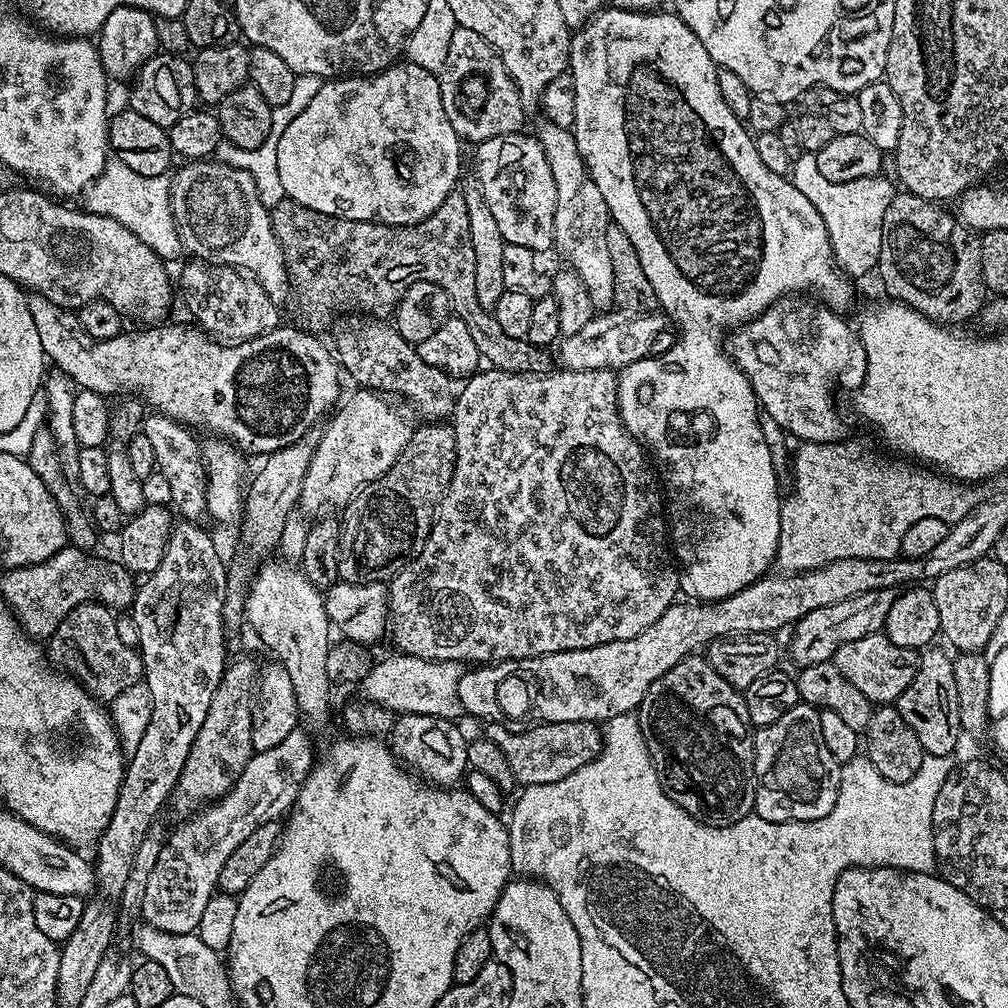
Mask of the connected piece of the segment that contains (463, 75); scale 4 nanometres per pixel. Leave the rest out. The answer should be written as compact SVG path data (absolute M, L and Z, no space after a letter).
M457 26L454 38L450 38L450 50L446 54L446 66L438 73L442 90L442 110L446 110L446 118L450 118L450 126L460 135L461 141L479 142L495 136L510 136L521 131L524 124L525 101L520 99L520 91L510 78L506 66L502 66L502 58L491 44L485 42L474 30L466 30Z

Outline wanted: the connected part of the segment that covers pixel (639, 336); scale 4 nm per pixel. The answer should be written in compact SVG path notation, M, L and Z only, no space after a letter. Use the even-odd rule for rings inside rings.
M608 310L603 314L593 315L590 322L586 322L583 330L578 330L578 334L570 334L559 341L560 360L565 369L570 372L585 372L586 370L602 370L610 368L613 370L627 370L634 362L644 359L649 355L650 344L657 337L658 332L666 328L666 320L660 314L629 314L627 311L616 312Z

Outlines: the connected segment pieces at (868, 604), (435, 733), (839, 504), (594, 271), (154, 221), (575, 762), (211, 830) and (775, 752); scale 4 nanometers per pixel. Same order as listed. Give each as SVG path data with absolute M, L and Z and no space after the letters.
M895 588L866 590L866 594L846 598L846 602L834 602L834 606L810 610L810 614L797 620L791 629L793 662L800 668L826 664L835 657L838 646L846 646L846 642L854 642L858 638L866 638L872 632L883 633L886 614L890 614L890 606L894 606L897 595Z
M409 712L397 715L393 719L390 733L392 753L409 773L415 774L429 786L451 788L459 785L462 777L469 771L469 737L460 733L458 725L459 723L442 720L438 716L423 716Z
M804 442L799 445L800 449L795 449L794 455L791 457L790 469L792 493L788 497L785 495L780 505L780 529L778 530L778 546L776 547L774 564L781 573L809 572L815 568L821 568L827 564L842 562L843 560L897 559L900 556L900 540L906 534L906 530L910 530L910 526L914 526L914 522L918 522L920 518L942 518L942 522L946 522L951 526L958 523L962 518L966 518L966 514L970 514L970 510L975 508L982 499L982 493L976 489L979 487L969 486L964 482L953 482L951 479L945 478L927 467L917 466L915 463L905 462L900 458L892 458L896 460L879 460L872 452L863 452L860 448L847 448L846 445L847 443L844 442L833 442L831 444L809 444Z
M544 122L541 125L534 136L540 141L546 162L550 162L550 174L554 174L556 209L552 239L555 247L560 247L561 254L568 259L565 260L567 267L582 278L582 286L586 286L590 294L593 309L611 309L618 289L614 286L614 266L610 266L610 253L606 246L606 230L610 223L606 198L602 198L598 186L594 186L594 178L588 173L582 154L578 154L571 131L557 124Z
M112 158L102 174L82 193L83 207L99 216L114 218L129 228L140 240L146 242L153 252L165 262L182 256L180 235L172 213L172 185L167 175L143 176L134 174L126 162Z
M590 720L536 722L528 726L525 732L511 732L505 724L507 723L489 723L486 736L487 739L494 742L494 746L498 746L498 750L502 750L502 754L506 754L506 762L510 762L510 770L514 774L514 778L524 786L529 784L549 784L550 782L566 780L570 774L574 774L574 770L578 770L582 766L586 766L590 761L597 759L604 747L604 737L601 729Z
M297 726L290 734L286 734L286 738L282 738L282 742L278 742L278 746L252 755L250 762L246 764L246 770L242 770L238 782L225 796L189 815L185 819L188 821L181 828L176 828L173 832L171 829L162 854L158 854L152 883L144 896L143 919L158 930L166 930L170 934L196 932L200 926L202 910L206 910L206 902L217 895L226 858L230 858L230 854L234 854L234 850L238 850L238 846L242 846L242 842L246 842L246 838L250 838L250 834L254 834L258 826L271 820L280 820L291 809L306 778L312 773L313 763L312 740L303 732L303 727Z
M803 702L786 710L778 722L765 728L756 728L754 732L754 751L756 754L756 807L755 815L766 818L766 822L790 822L791 820L817 820L826 818L834 810L840 793L841 765L830 754L826 741L822 739L820 712L811 704Z

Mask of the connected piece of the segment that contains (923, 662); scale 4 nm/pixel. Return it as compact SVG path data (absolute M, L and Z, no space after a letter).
M929 647L919 653L920 665L914 674L914 682L910 682L908 689L894 702L894 707L902 714L906 726L918 734L918 742L922 742L927 755L952 756L956 743L962 737L958 685L954 682L953 657L936 647Z

